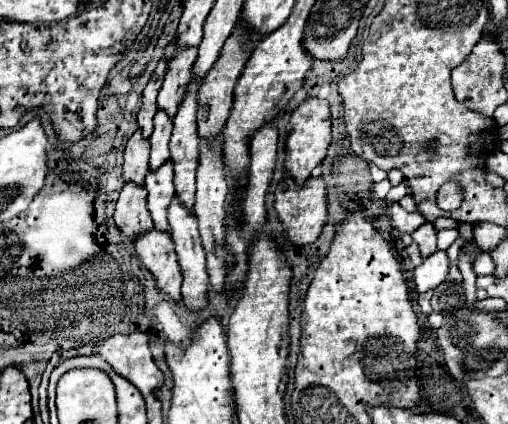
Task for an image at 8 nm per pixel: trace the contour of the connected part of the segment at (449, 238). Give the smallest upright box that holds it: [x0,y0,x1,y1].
[437,229,459,249]

